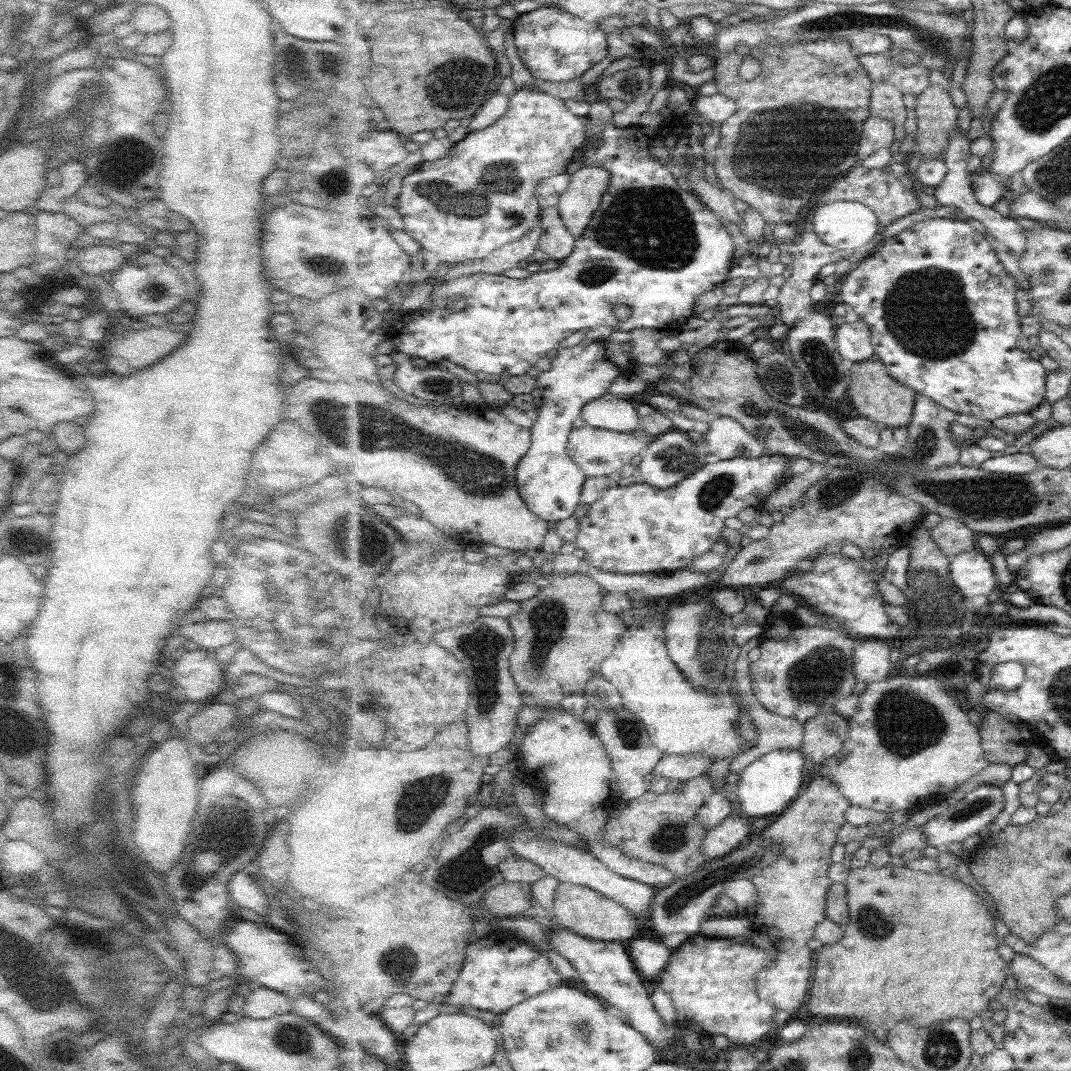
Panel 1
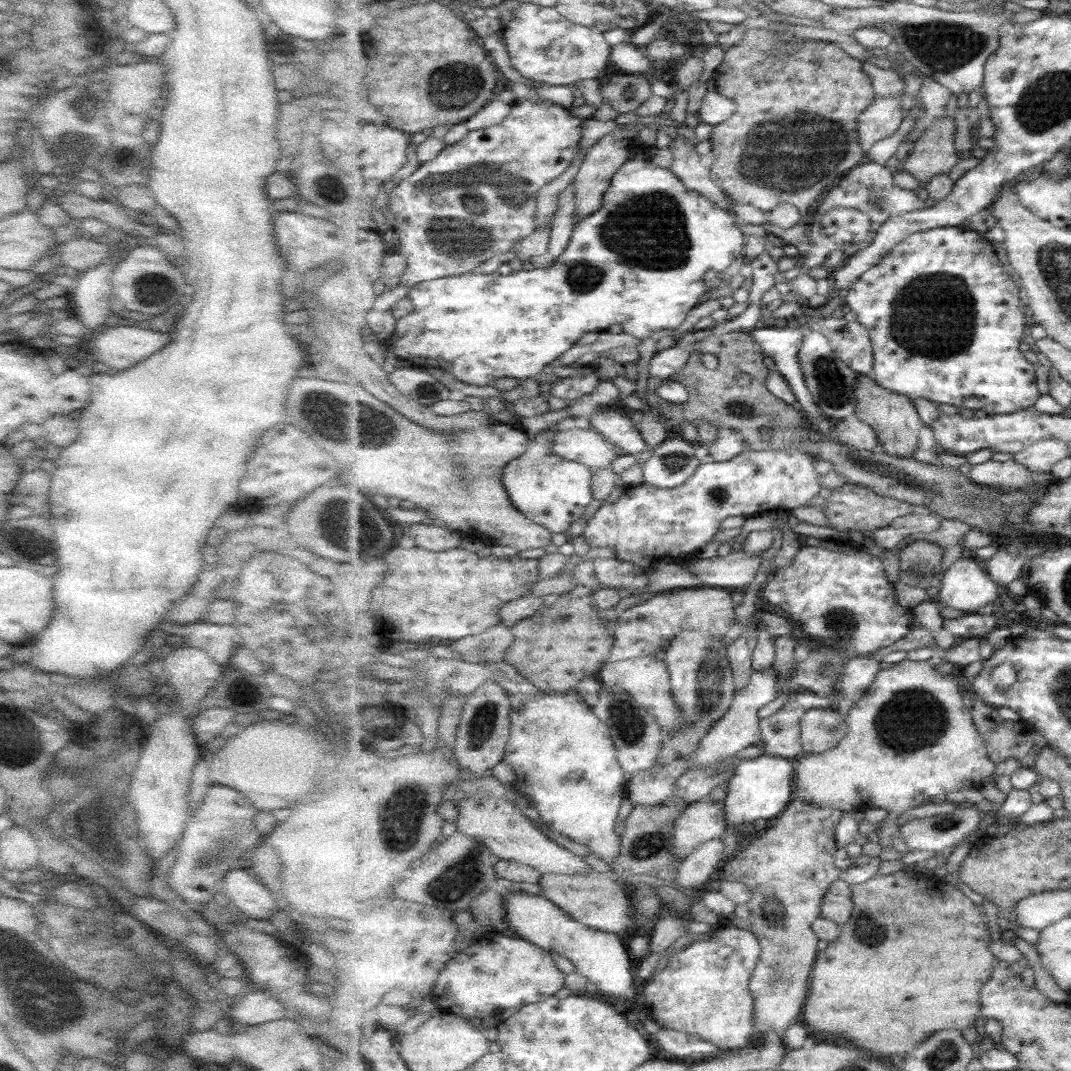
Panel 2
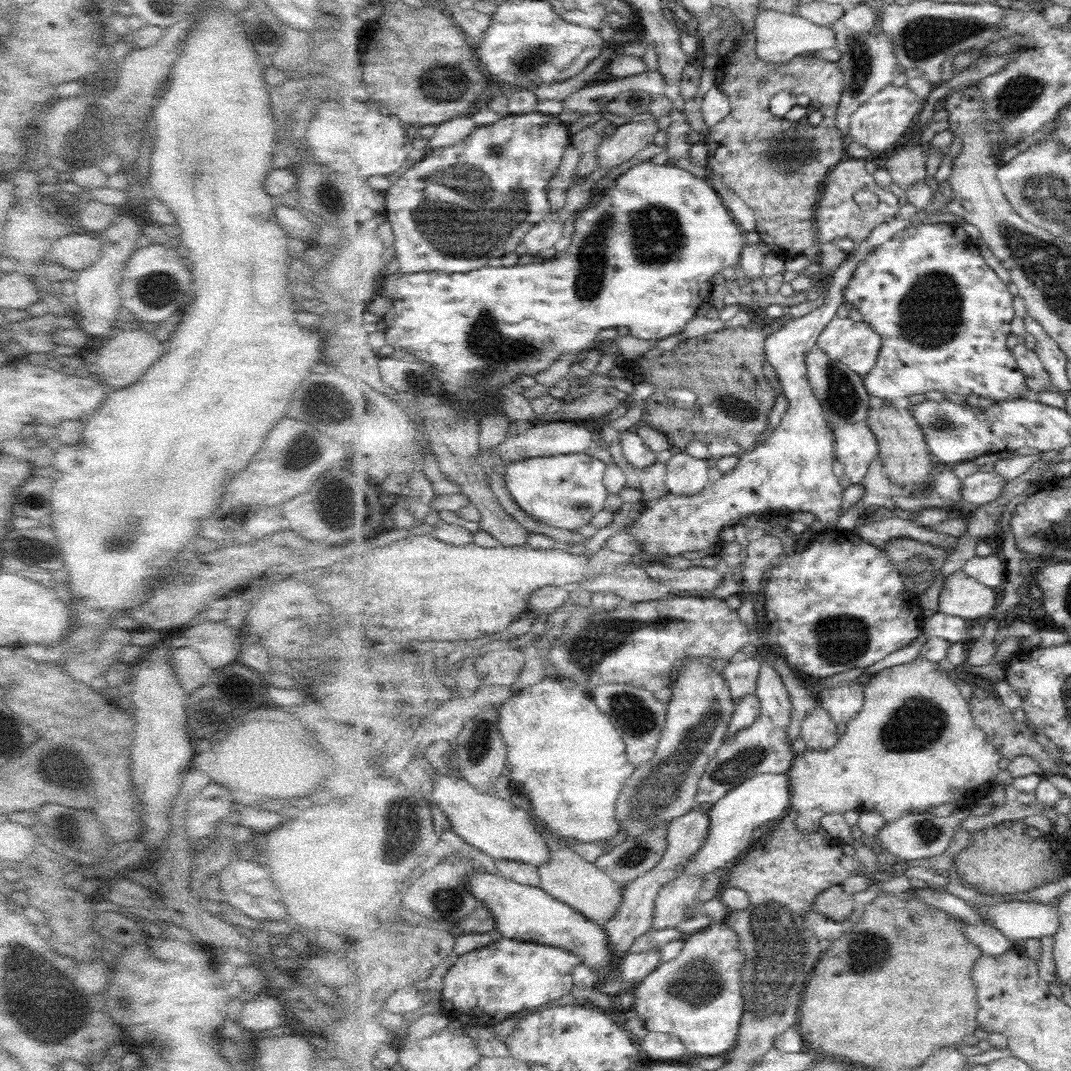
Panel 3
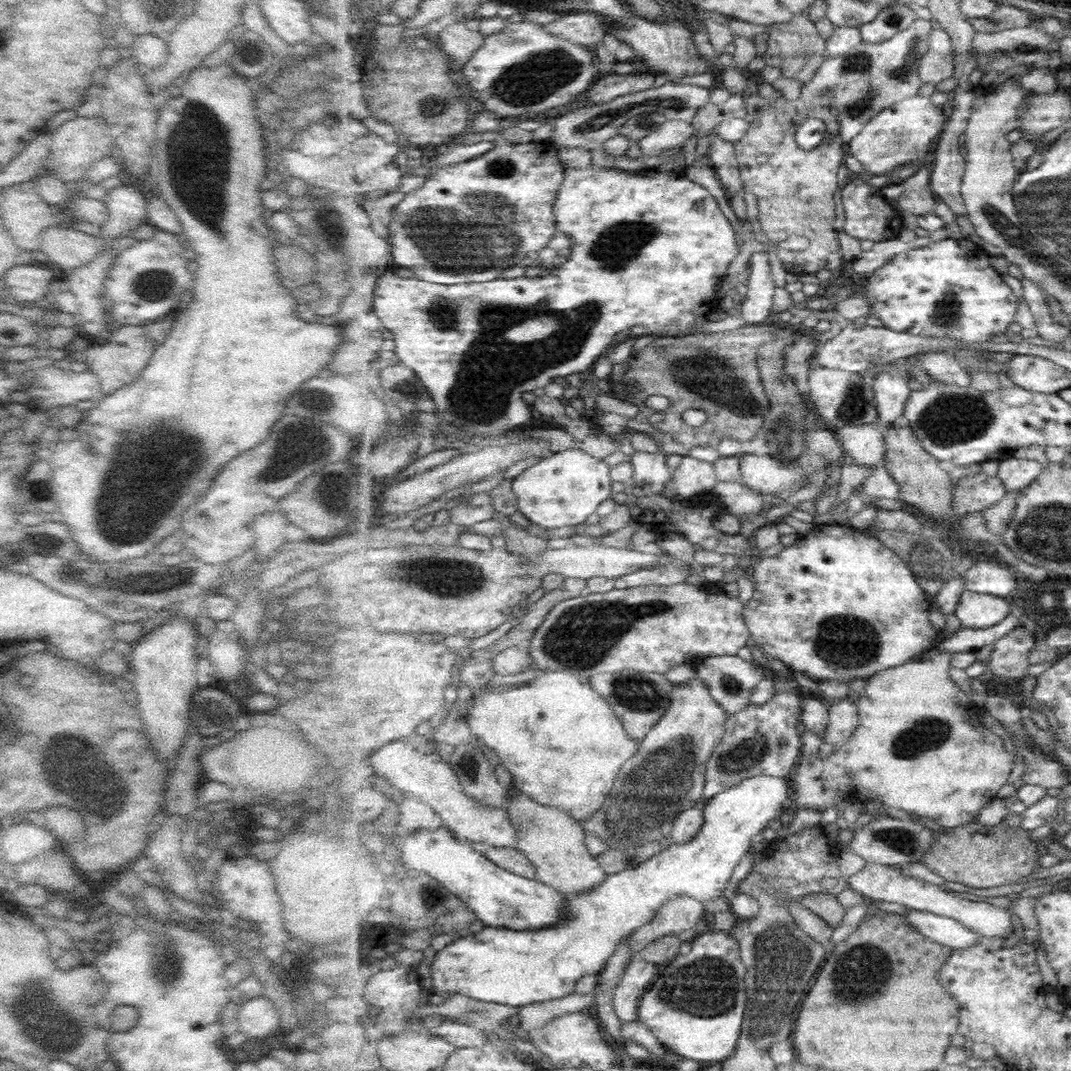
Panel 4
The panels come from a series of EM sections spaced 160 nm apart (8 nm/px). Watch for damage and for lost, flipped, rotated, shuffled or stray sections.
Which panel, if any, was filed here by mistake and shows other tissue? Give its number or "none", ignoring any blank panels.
none

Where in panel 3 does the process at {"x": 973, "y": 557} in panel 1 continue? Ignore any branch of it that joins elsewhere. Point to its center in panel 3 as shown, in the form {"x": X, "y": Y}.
{"x": 962, "y": 597}

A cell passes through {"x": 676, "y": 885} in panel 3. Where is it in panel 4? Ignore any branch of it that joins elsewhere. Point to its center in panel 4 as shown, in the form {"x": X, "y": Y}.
{"x": 680, "y": 916}

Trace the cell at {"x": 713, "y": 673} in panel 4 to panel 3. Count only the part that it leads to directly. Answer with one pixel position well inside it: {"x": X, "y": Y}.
{"x": 742, "y": 677}

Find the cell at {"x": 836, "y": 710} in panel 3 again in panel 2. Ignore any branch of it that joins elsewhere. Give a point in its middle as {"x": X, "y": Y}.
{"x": 861, "y": 673}

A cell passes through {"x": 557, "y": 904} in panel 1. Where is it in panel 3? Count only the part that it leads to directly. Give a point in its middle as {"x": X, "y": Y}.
{"x": 583, "y": 885}

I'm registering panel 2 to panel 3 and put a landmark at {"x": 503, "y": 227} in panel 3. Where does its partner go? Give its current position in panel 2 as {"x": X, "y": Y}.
{"x": 501, "y": 234}

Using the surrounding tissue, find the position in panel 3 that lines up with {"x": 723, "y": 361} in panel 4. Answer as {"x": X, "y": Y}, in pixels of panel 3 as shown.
{"x": 716, "y": 358}

